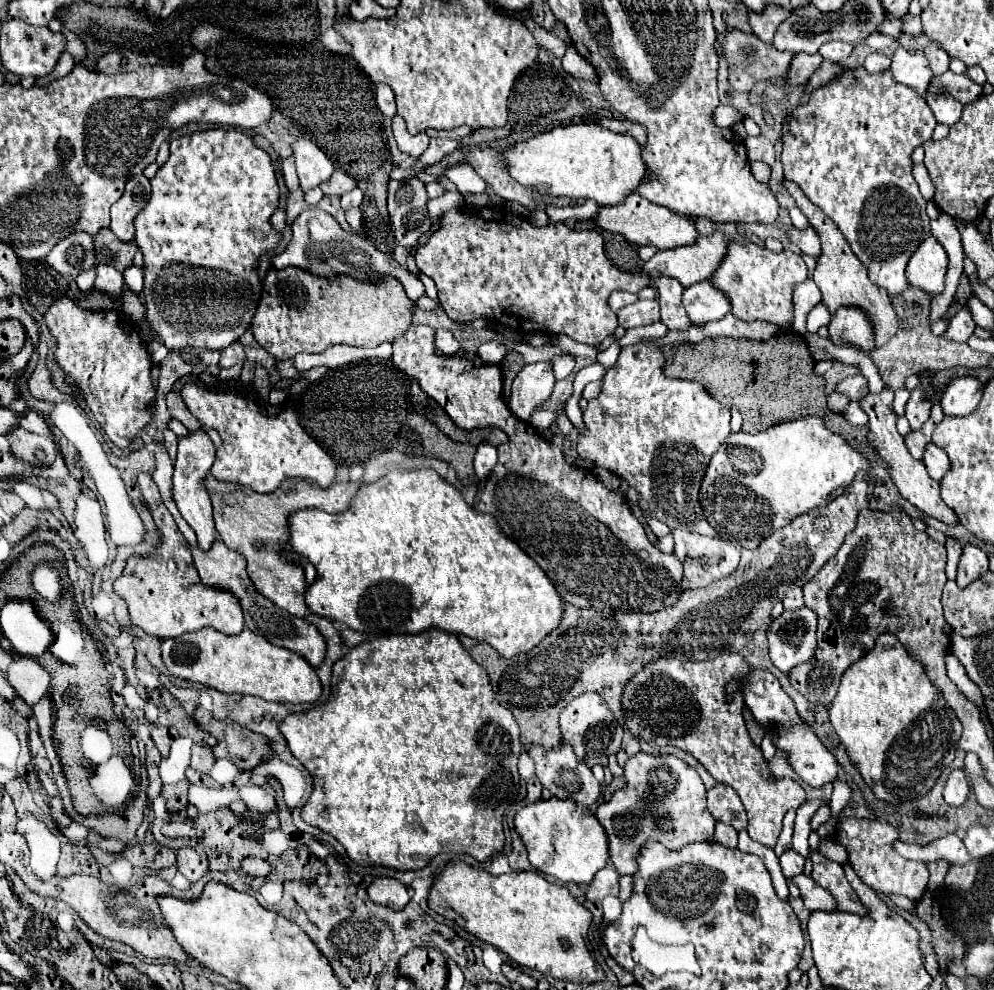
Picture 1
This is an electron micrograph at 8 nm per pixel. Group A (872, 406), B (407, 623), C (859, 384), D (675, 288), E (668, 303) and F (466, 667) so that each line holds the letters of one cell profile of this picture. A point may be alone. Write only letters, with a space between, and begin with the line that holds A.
A
B
C
D E
F

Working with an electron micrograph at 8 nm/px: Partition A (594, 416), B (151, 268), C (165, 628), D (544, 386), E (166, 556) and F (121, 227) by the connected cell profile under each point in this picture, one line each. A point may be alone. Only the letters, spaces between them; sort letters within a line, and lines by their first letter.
A
B
C E
D
F

